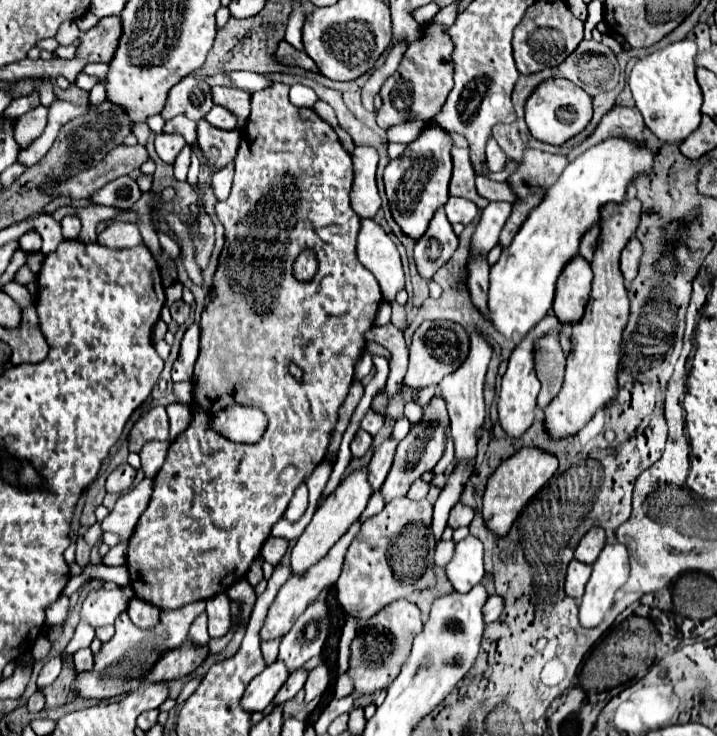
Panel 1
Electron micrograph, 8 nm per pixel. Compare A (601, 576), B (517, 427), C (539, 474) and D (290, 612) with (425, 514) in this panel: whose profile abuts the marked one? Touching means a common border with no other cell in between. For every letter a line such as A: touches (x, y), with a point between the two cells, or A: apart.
A: apart
B: apart
C: apart
D: touches (345, 553)

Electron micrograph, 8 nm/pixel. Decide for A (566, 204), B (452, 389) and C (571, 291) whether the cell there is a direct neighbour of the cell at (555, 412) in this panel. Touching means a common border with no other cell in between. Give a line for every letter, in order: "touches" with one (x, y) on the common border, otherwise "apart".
A: touches (610, 203)
B: apart
C: touches (589, 293)

